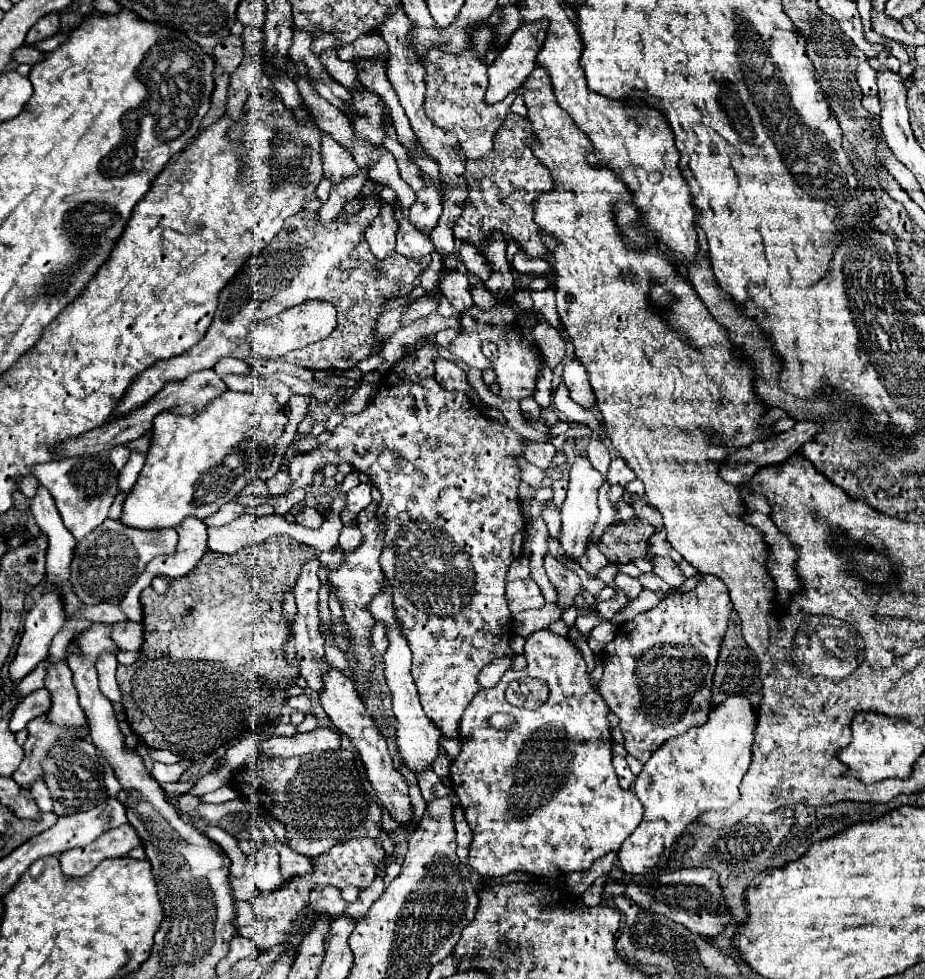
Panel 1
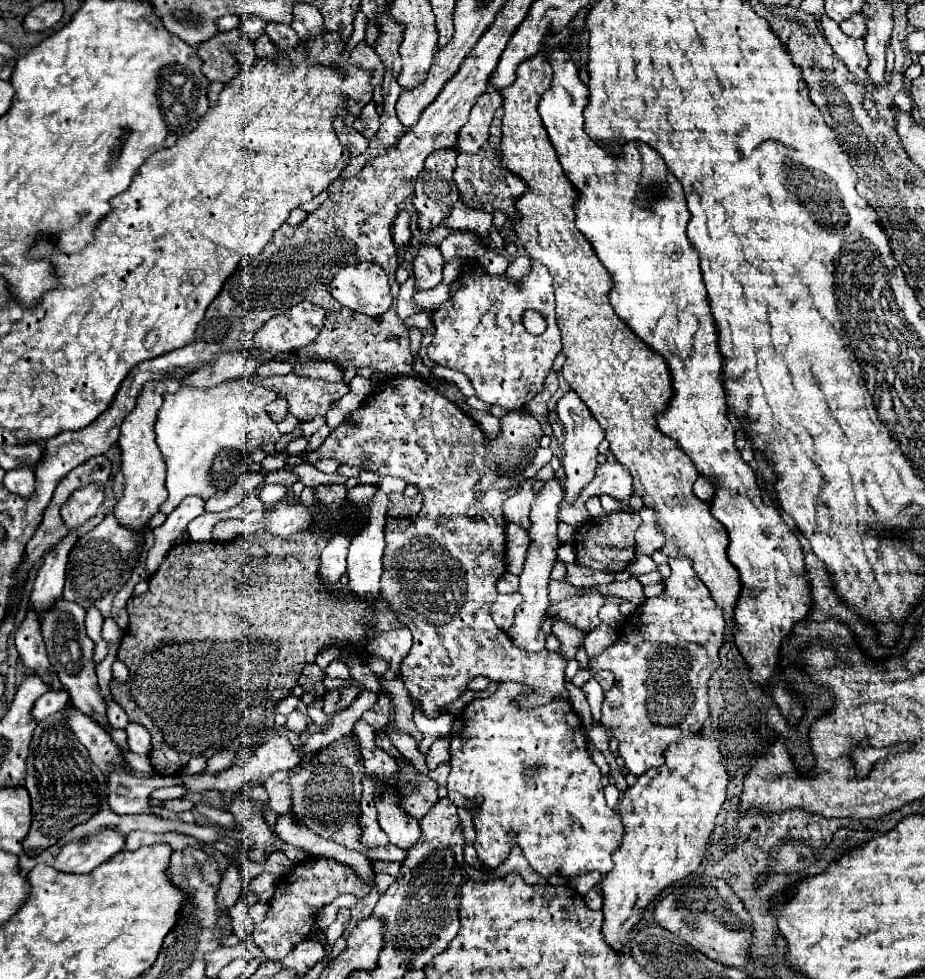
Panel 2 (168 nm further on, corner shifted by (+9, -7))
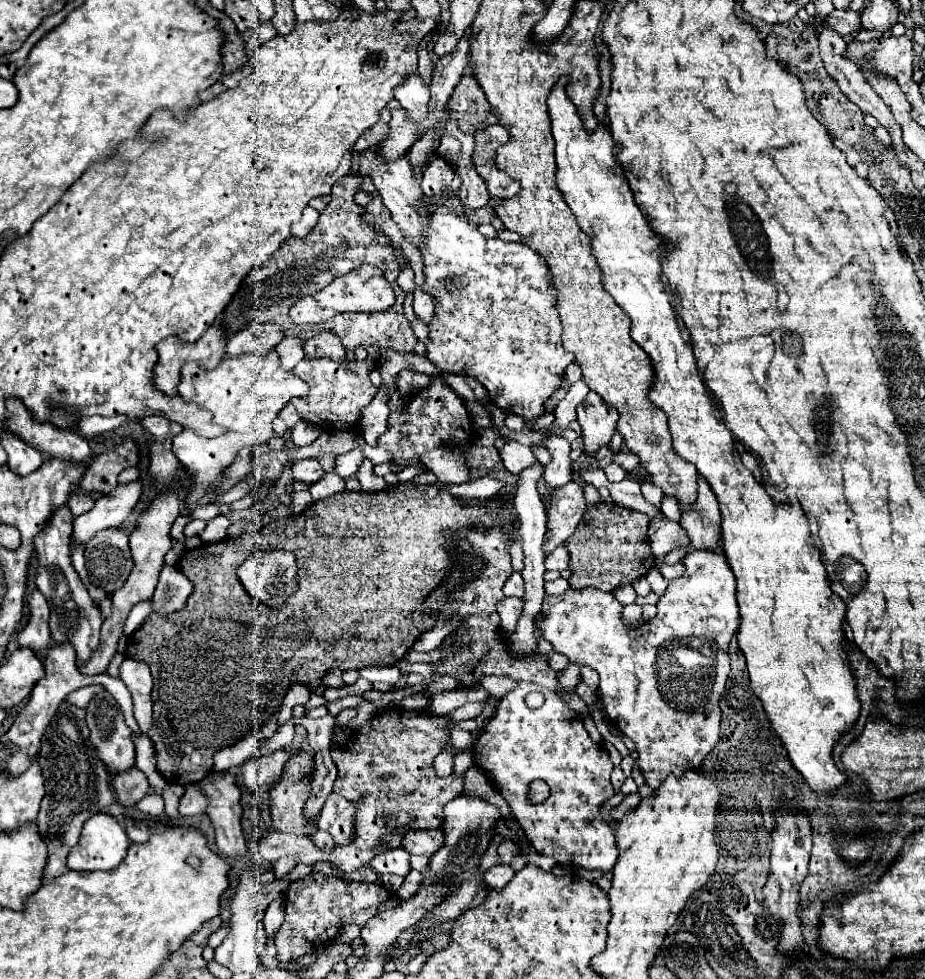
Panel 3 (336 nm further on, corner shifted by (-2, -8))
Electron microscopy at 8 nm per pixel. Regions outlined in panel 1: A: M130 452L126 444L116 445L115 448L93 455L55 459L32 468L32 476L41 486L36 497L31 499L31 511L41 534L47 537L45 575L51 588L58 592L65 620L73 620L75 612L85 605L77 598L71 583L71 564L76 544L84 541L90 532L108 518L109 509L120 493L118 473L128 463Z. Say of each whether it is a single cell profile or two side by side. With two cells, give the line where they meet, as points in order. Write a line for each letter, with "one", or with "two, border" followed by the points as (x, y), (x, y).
A: two, border (41, 486), (52, 497), (64, 526), (76, 542)

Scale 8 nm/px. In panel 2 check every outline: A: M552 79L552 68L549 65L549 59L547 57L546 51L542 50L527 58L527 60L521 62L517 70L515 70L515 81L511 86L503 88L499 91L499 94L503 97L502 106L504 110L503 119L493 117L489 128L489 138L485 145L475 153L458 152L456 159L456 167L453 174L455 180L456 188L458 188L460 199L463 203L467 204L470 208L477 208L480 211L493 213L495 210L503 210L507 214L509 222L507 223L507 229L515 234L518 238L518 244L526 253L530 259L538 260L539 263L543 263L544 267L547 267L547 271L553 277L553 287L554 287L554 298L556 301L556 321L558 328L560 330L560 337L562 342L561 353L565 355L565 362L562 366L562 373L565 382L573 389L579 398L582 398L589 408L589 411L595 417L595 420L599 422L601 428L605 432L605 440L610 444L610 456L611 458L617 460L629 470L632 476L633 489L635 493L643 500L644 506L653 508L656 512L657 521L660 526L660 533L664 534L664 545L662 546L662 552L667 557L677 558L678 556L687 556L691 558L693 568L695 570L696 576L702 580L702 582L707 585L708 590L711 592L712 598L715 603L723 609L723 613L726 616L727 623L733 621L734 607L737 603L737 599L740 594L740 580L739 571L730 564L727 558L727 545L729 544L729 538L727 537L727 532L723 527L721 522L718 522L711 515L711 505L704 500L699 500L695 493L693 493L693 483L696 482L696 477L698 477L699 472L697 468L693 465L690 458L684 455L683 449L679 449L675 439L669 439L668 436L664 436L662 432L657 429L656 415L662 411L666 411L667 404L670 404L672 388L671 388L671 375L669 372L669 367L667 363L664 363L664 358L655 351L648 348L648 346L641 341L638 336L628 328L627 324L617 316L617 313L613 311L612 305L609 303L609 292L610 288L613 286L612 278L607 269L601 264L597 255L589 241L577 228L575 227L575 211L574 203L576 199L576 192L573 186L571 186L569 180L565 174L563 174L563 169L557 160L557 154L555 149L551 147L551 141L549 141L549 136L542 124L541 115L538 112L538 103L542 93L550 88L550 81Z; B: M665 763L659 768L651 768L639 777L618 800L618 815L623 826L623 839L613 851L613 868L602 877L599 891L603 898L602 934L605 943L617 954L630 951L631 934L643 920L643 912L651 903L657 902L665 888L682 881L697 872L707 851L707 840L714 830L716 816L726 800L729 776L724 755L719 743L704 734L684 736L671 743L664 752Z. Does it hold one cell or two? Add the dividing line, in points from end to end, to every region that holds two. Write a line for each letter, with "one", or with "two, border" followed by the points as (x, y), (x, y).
A: two, border (502, 120), (500, 163), (518, 175), (526, 186), (513, 203), (517, 214), (509, 220)
B: one

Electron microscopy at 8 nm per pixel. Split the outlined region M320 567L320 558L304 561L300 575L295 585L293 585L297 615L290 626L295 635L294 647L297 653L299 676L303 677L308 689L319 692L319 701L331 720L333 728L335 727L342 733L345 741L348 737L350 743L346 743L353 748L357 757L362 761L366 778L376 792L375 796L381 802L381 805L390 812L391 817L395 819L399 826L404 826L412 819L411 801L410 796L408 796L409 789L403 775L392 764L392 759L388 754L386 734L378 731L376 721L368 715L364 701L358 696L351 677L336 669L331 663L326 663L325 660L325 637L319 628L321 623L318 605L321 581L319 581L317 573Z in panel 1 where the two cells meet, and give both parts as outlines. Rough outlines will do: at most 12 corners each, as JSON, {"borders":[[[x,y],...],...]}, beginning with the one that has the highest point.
{"borders":[[[320,558],[302,564],[293,585],[291,630],[308,689],[323,690],[327,672],[320,632]],[[327,663],[319,699],[381,805],[412,819],[408,784],[351,677]]]}

